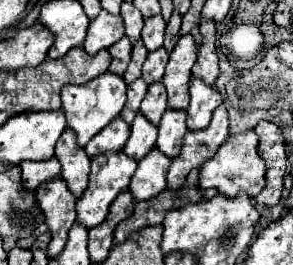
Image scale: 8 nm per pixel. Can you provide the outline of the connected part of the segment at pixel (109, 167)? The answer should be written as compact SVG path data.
M103 153L91 159L91 175L89 175L89 187L77 201L77 221L83 223L87 229L97 227L105 221L109 213L109 205L113 199L129 187L129 181L137 169L137 161L131 157L125 157L125 153Z

